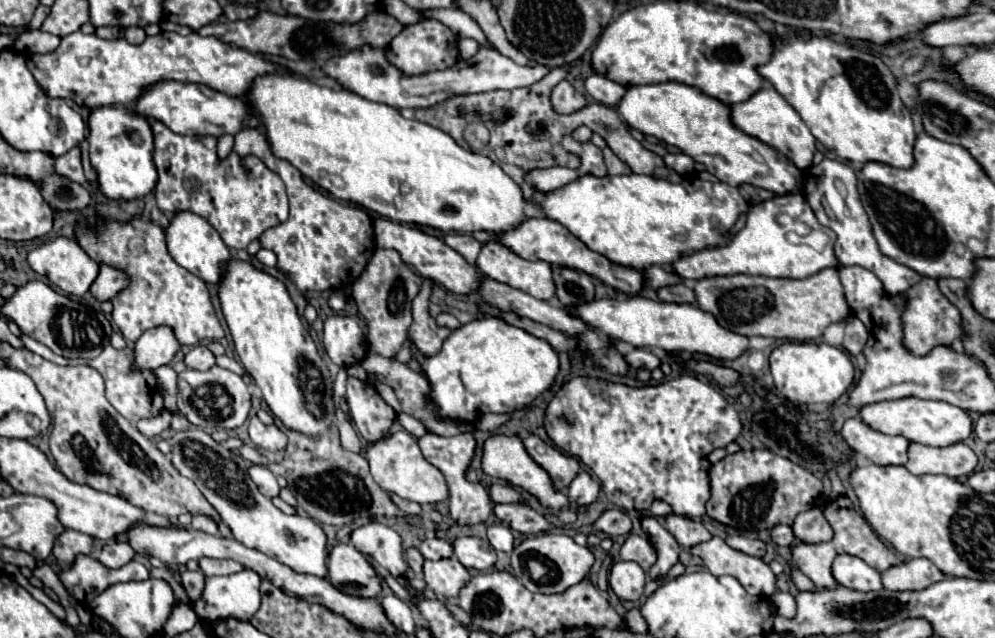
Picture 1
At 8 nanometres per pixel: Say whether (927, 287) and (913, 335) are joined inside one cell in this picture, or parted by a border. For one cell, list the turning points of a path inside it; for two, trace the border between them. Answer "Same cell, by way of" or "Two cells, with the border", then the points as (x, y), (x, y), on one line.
Same cell, by way of (923, 312)

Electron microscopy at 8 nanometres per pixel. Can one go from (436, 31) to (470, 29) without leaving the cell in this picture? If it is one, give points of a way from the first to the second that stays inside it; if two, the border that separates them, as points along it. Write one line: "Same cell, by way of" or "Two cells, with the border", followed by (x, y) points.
Two cells, with the border (425, 19), (439, 20), (440, 22), (442, 22), (442, 24), (448, 26), (448, 28), (450, 28), (450, 30), (452, 30), (452, 32), (459, 39)

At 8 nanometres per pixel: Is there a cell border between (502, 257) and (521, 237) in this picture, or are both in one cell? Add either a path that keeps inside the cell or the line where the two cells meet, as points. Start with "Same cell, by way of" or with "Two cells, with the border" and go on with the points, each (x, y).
Two cells, with the border (499, 240), (500, 244), (507, 246), (512, 252), (526, 260), (544, 260), (544, 262), (549, 262), (552, 266)

